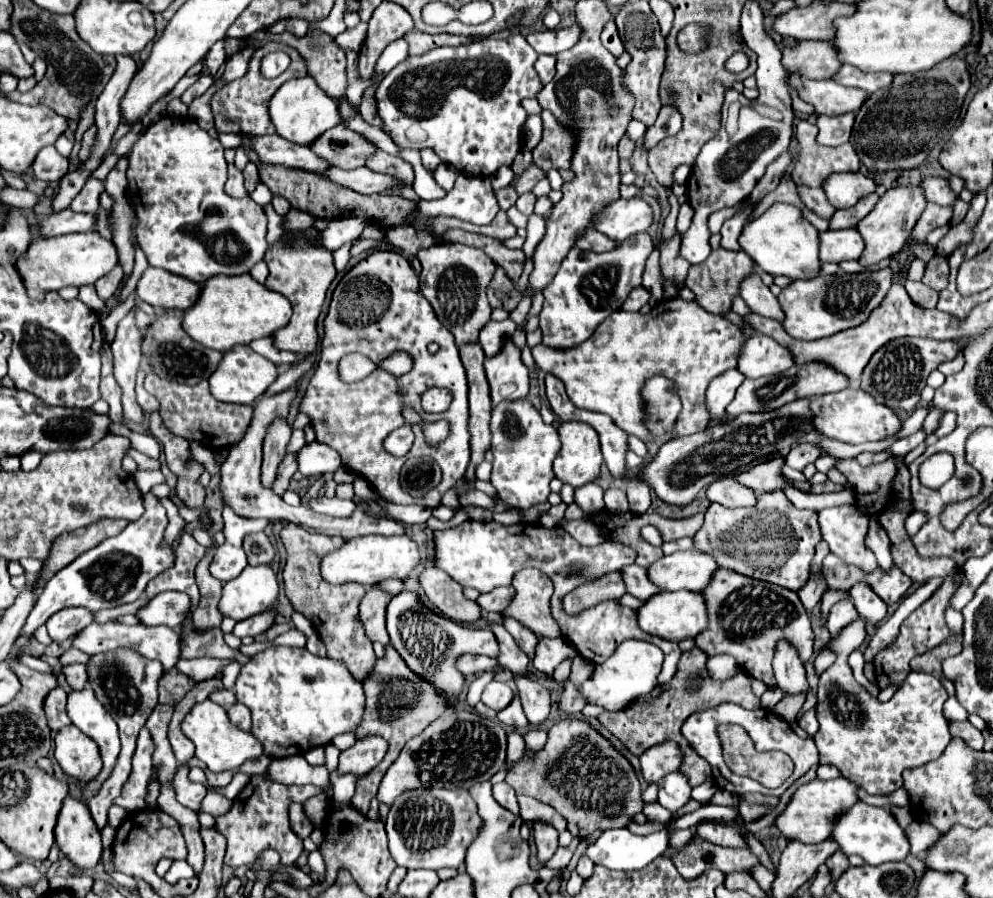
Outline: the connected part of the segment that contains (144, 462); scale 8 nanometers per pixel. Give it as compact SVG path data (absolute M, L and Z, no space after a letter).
M130 447L126 455L130 455L130 457L132 457L132 459L138 463L138 467L140 467L140 469L160 469L160 461L150 459L150 457L146 457L146 455L138 453L134 447Z

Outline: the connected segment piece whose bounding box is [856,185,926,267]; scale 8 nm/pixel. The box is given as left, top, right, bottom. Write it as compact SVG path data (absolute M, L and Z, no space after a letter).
M918 185L888 189L880 197L876 207L856 225L856 229L860 231L860 235L864 239L864 245L866 245L866 249L864 249L862 257L858 259L858 263L862 267L868 267L868 265L876 265L878 261L890 259L896 253L900 253L904 241L910 237L910 233L914 229L914 223L922 215L924 207L926 207L926 199L924 199L924 193L922 193L922 189Z

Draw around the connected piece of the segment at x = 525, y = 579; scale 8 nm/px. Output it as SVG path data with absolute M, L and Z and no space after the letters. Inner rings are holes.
M522 569L514 575L516 595L504 615L518 619L540 637L560 637L558 623L550 617L552 581L538 569Z

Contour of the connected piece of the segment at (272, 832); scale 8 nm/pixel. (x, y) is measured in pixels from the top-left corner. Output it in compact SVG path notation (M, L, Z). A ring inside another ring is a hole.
M266 773L252 775L250 783L240 791L240 795L234 799L232 809L216 819L218 831L228 839L226 857L224 863L228 867L242 867L242 865L254 865L258 861L260 853L266 849L274 849L280 855L282 865L294 865L300 857L302 839L296 837L296 833L290 829L288 823L288 805L294 801L306 801L308 797L320 795L324 789L318 789L316 785L282 785L276 781L270 781Z

